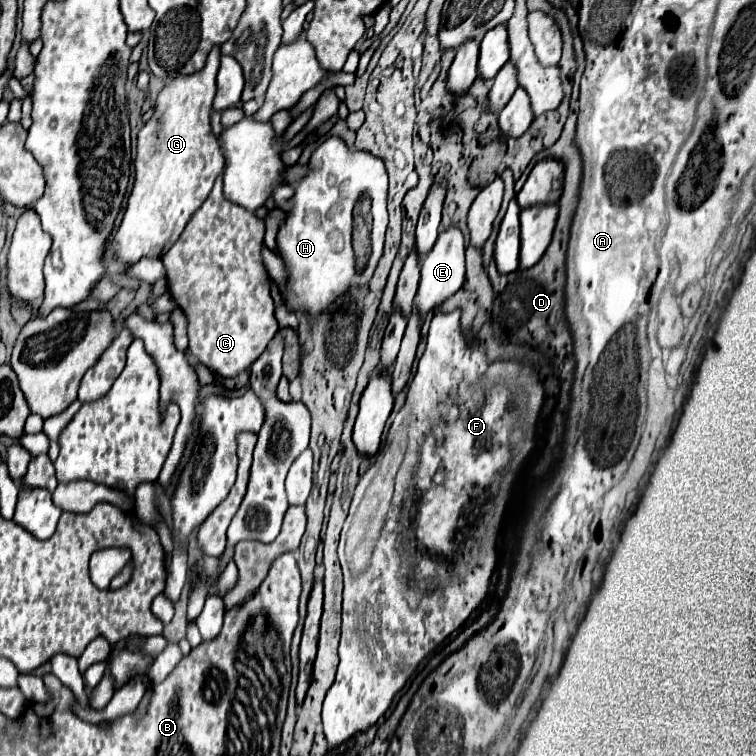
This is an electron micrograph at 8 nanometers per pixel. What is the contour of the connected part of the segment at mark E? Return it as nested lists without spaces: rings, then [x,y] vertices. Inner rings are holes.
[[[450,226],[438,234],[436,244],[422,260],[422,280],[418,294],[414,298],[420,316],[426,316],[434,306],[442,304],[446,298],[456,294],[464,284],[464,236],[456,226]]]

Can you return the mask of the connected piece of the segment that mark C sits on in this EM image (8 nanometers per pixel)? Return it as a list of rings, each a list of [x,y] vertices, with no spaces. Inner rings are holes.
[[[220,174],[210,196],[192,216],[178,242],[162,256],[162,262],[168,270],[168,290],[178,308],[188,318],[190,352],[222,378],[232,378],[248,370],[266,350],[272,336],[278,332],[278,322],[274,318],[274,300],[270,296],[272,284],[262,262],[262,244],[264,220],[260,220],[254,212],[244,210],[242,206],[234,206],[224,198]]]

